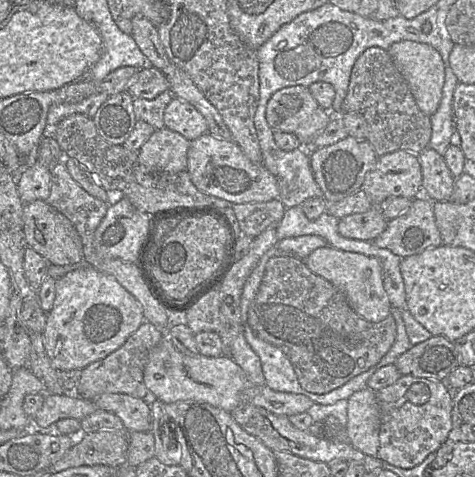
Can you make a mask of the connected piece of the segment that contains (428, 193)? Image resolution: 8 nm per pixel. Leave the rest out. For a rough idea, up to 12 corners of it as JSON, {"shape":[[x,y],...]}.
{"shape":[[418,154],[422,194],[449,201],[455,177],[443,156]]}

